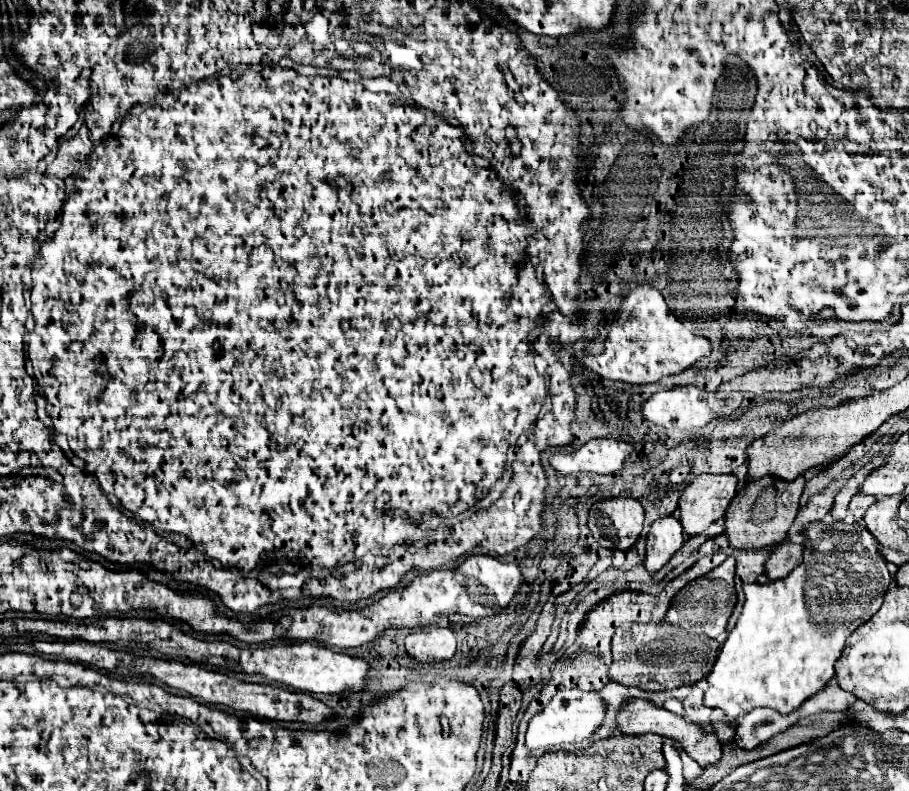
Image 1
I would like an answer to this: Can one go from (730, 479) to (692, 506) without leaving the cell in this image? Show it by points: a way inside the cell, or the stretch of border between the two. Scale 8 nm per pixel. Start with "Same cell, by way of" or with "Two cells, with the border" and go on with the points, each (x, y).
Same cell, by way of (711, 492)

